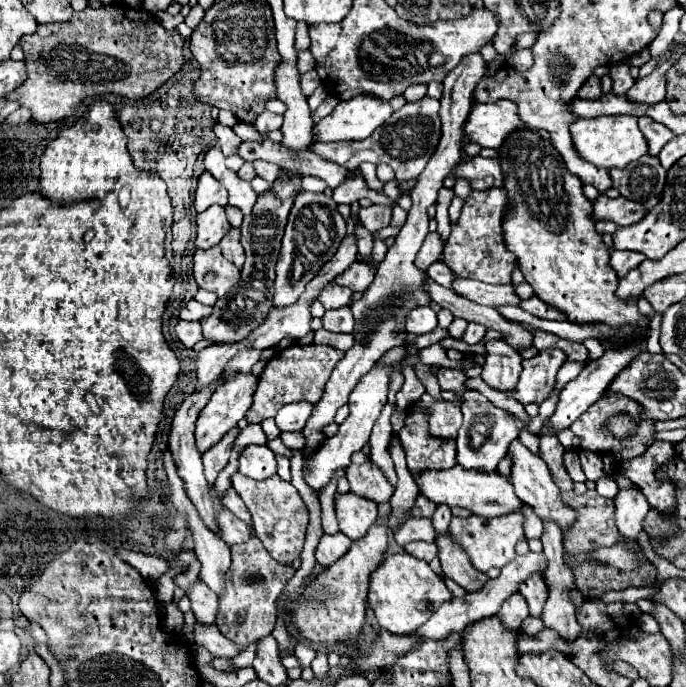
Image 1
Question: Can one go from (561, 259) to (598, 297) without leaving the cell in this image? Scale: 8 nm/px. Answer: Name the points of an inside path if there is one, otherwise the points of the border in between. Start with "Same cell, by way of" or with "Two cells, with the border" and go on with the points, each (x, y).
Same cell, by way of (574, 285), (591, 290)

